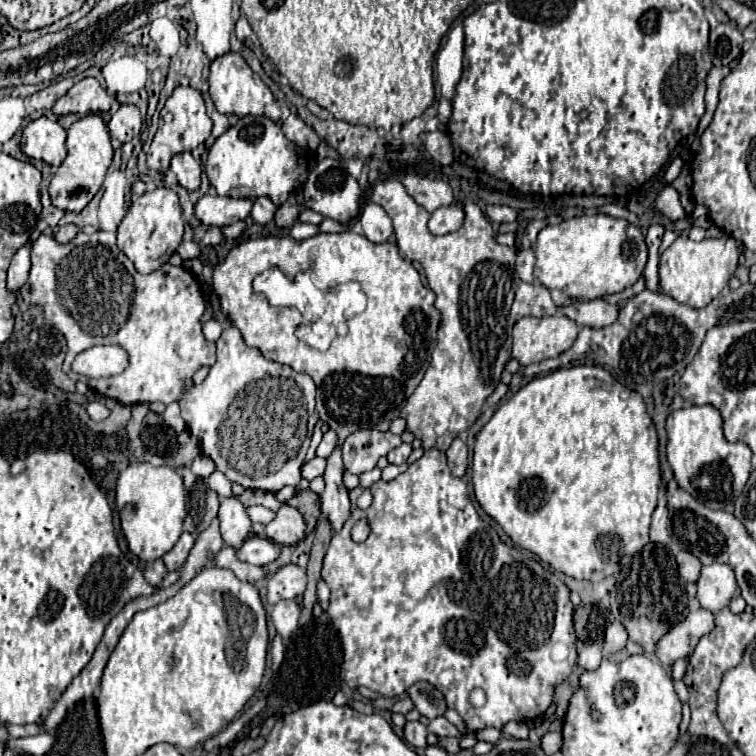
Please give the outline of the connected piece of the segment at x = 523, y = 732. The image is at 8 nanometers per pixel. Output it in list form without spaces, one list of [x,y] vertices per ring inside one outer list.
[[[508,722],[504,726],[504,732],[512,738],[526,738],[528,736],[528,726],[522,722]]]

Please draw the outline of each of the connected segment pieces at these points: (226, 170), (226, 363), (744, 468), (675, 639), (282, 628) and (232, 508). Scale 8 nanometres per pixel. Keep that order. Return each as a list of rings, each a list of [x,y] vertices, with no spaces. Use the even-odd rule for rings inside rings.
[[[244,116],[230,126],[210,148],[204,166],[210,184],[220,196],[232,198],[258,198],[268,196],[276,206],[304,186],[306,160],[300,148],[290,142],[282,128],[266,116]]]
[[[228,326],[218,338],[216,346],[218,358],[206,380],[200,386],[186,388],[184,396],[178,400],[188,430],[200,440],[202,452],[214,460],[216,468],[224,472],[228,480],[236,480],[248,490],[266,492],[296,486],[300,482],[300,470],[310,446],[314,424],[318,420],[318,412],[314,408],[314,380],[308,374],[294,372],[290,366],[264,358],[258,348],[246,346],[236,326]]]
[[[686,406],[674,410],[666,420],[668,441],[666,455],[670,468],[674,470],[674,478],[680,488],[688,494],[696,496],[704,506],[714,510],[734,510],[734,502],[744,490],[750,476],[750,448],[744,442],[728,442],[722,432],[722,416],[720,412],[706,406]]]
[[[694,610],[686,620],[676,624],[656,646],[656,658],[660,664],[670,666],[678,658],[688,658],[698,644],[700,636],[714,628],[714,614],[708,610]]]
[[[282,600],[280,604],[274,606],[272,622],[284,640],[288,640],[298,628],[298,616],[300,616],[300,606],[296,600]]]
[[[236,496],[222,498],[218,518],[220,518],[222,538],[232,548],[240,548],[244,544],[248,532],[250,532],[250,526],[252,526],[248,512],[246,512],[246,506]]]

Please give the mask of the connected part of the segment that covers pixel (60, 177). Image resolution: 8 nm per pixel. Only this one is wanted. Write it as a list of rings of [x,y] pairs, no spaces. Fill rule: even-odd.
[[[88,114],[88,116],[80,118],[78,122],[74,122],[68,128],[66,134],[68,134],[66,136],[68,156],[60,164],[56,174],[52,176],[48,192],[50,192],[50,200],[54,206],[72,210],[72,212],[80,212],[94,198],[94,194],[100,190],[100,186],[104,182],[106,170],[112,162],[112,146],[110,146],[108,130],[98,114]]]

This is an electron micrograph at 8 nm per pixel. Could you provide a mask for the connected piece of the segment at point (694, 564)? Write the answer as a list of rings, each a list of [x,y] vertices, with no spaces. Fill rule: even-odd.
[[[680,550],[676,554],[676,562],[678,562],[678,572],[686,582],[696,582],[698,580],[702,564],[700,564],[700,560],[696,560],[696,556],[692,556],[690,552]]]

